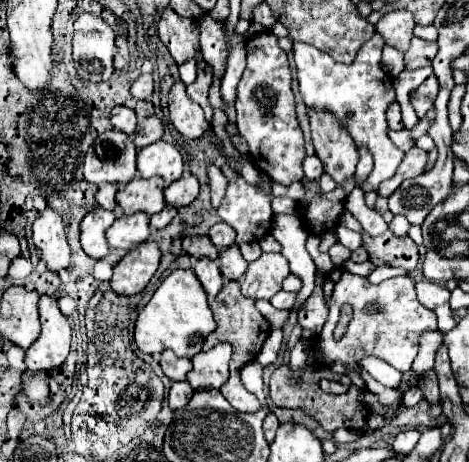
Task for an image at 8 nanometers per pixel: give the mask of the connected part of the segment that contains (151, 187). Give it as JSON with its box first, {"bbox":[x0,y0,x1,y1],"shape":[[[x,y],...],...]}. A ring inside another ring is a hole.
{"bbox":[116,177,166,215],"shape":[[[134,177],[134,181],[126,183],[118,195],[116,195],[118,205],[124,209],[124,213],[136,213],[144,211],[148,215],[160,213],[166,207],[164,201],[164,181],[162,177]]]}

